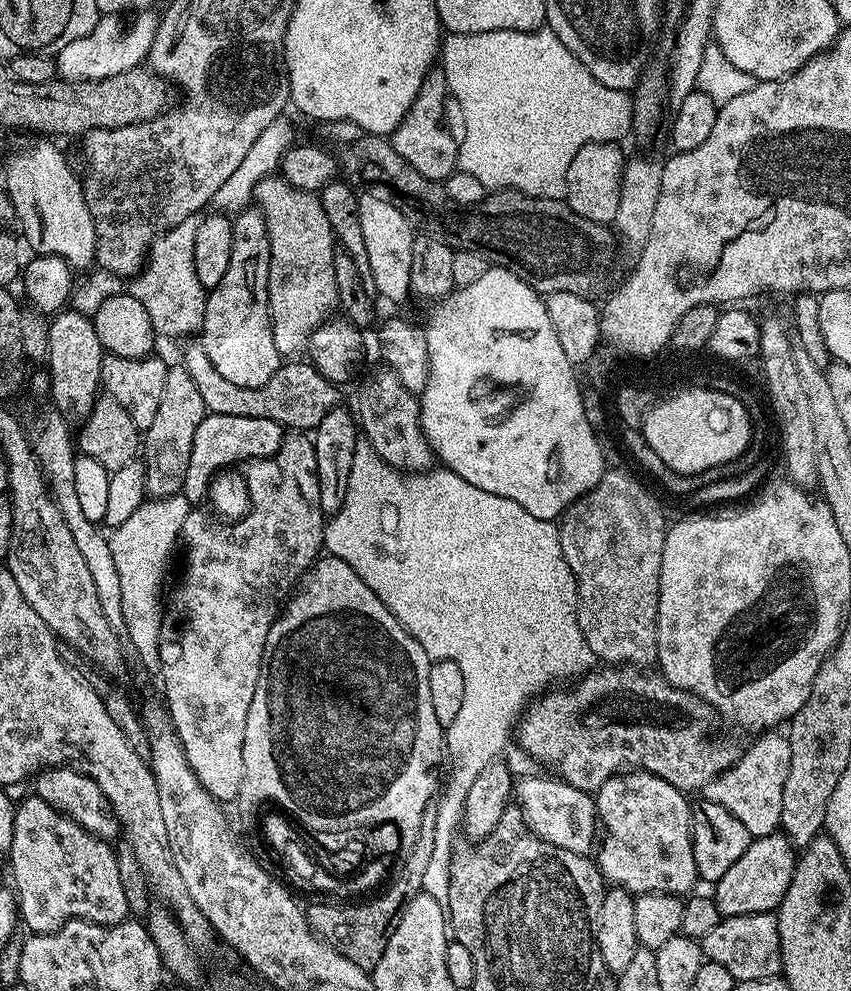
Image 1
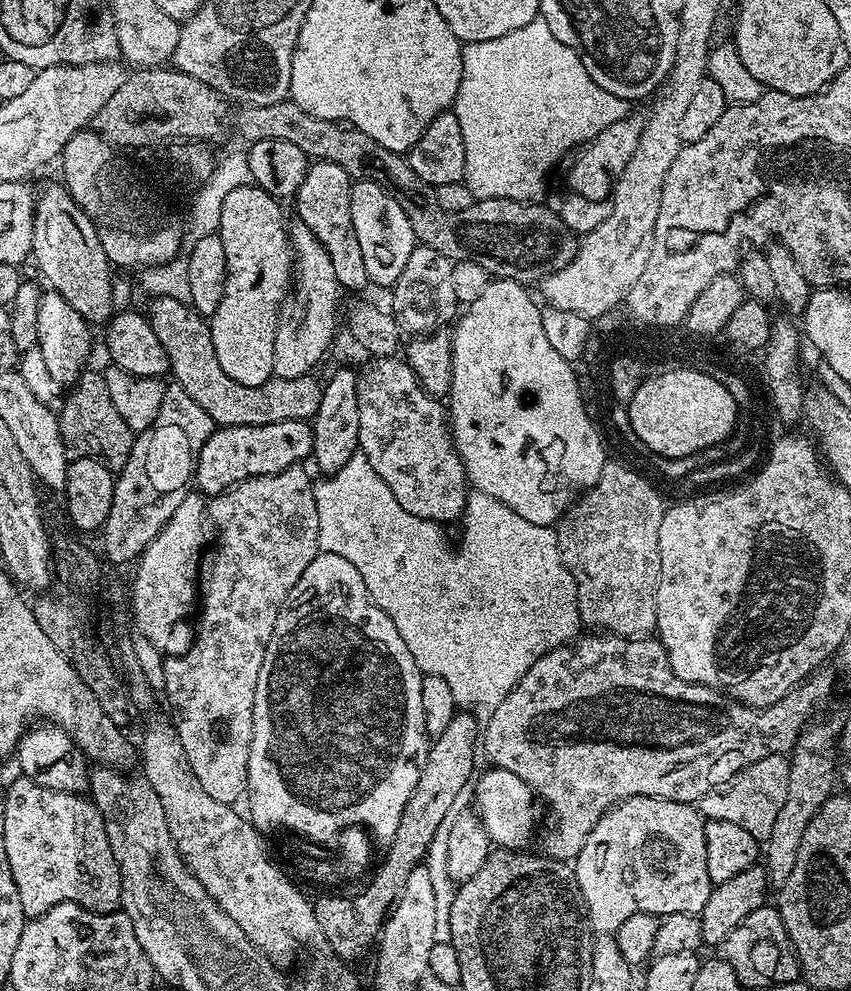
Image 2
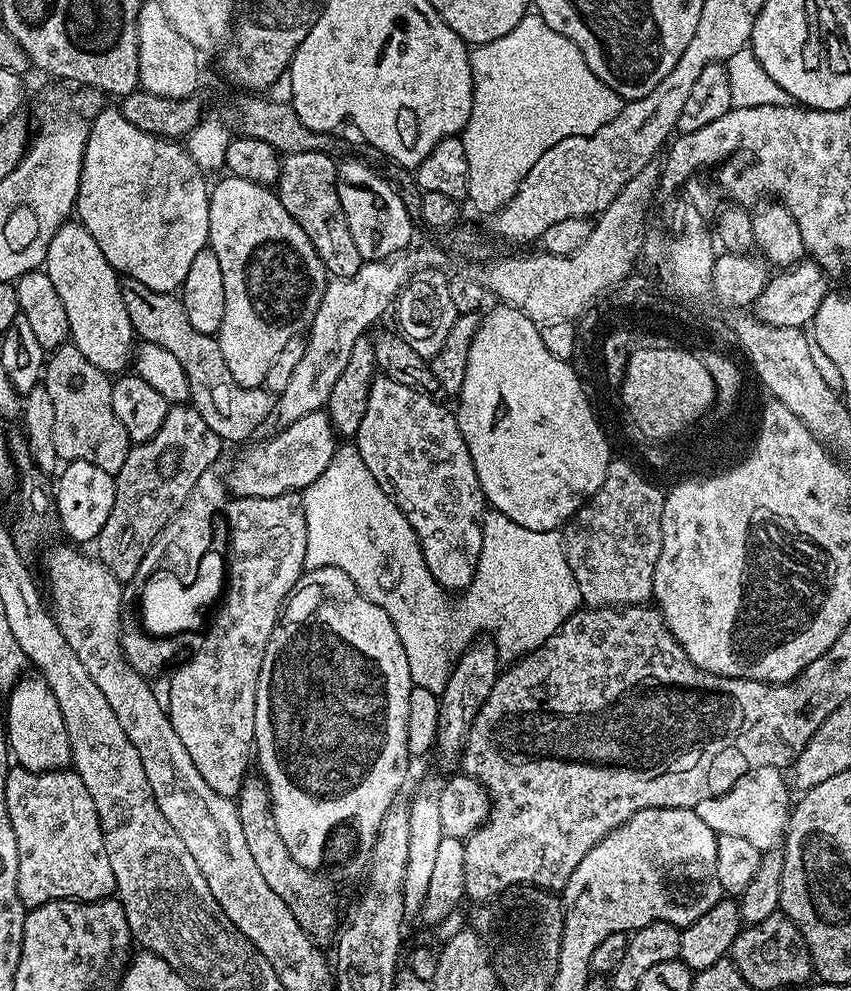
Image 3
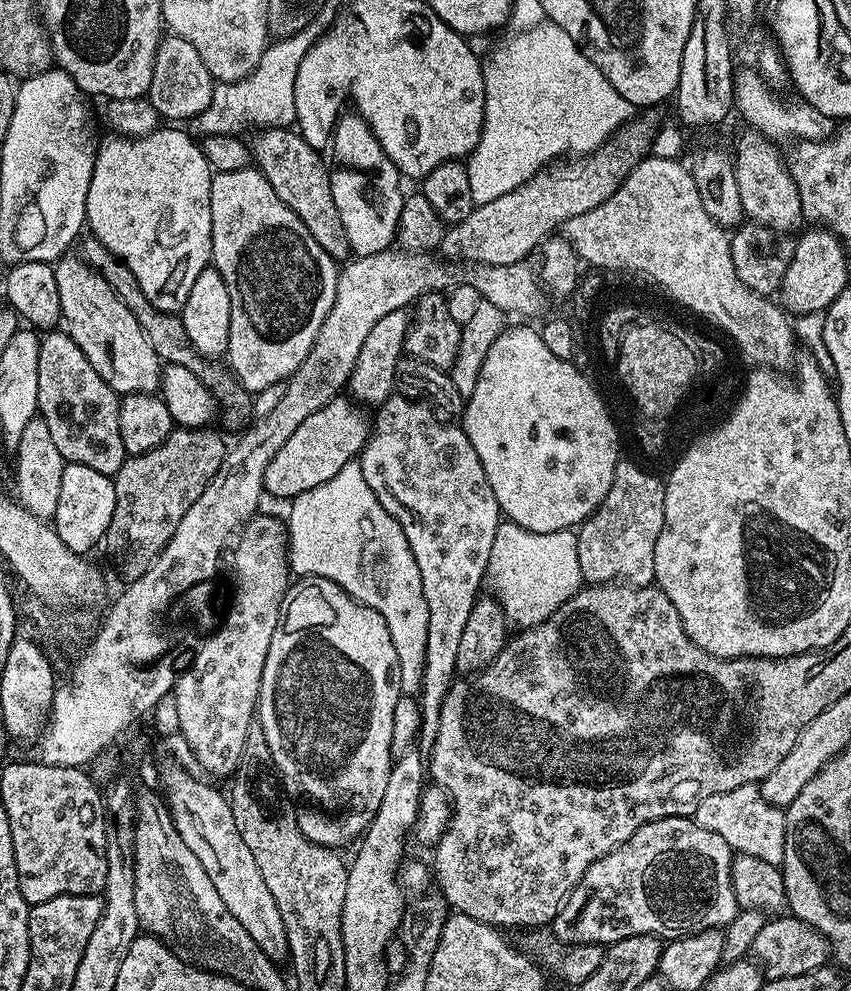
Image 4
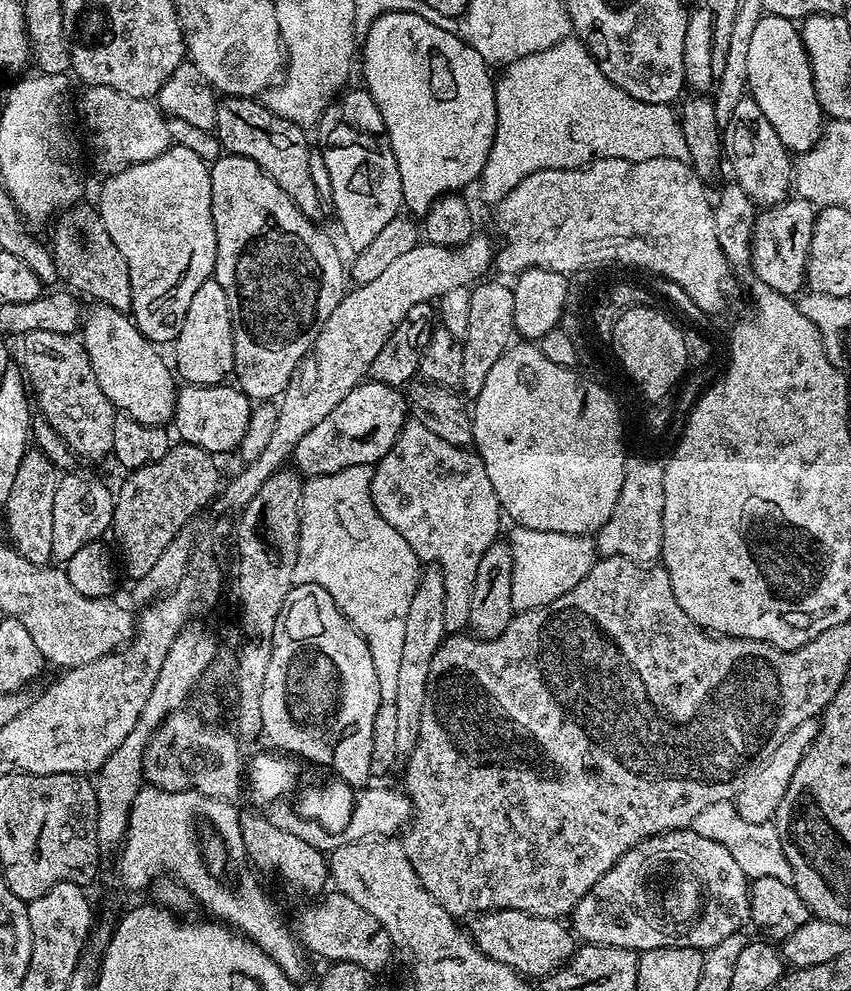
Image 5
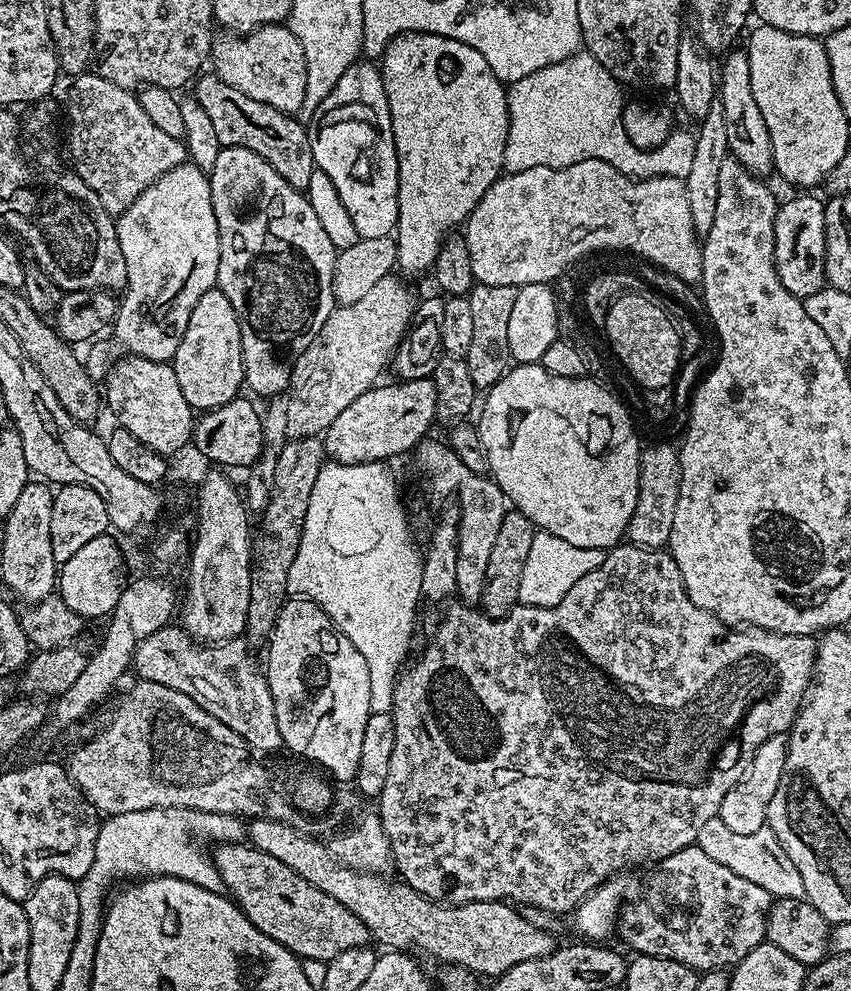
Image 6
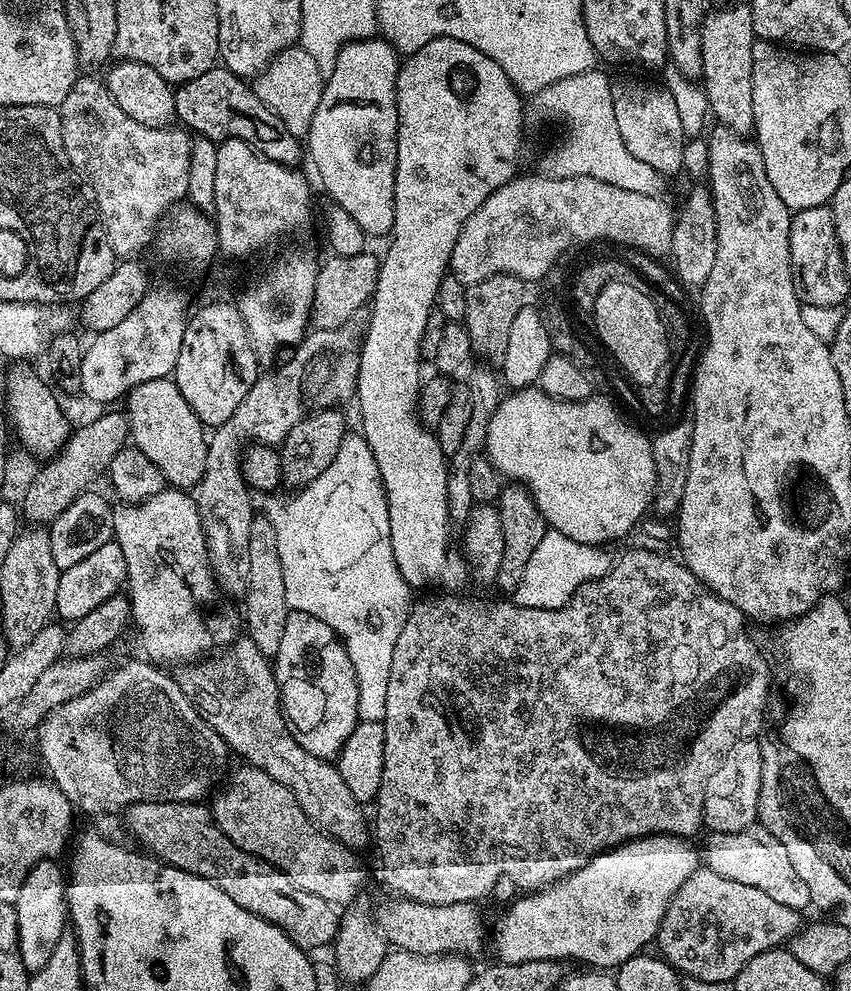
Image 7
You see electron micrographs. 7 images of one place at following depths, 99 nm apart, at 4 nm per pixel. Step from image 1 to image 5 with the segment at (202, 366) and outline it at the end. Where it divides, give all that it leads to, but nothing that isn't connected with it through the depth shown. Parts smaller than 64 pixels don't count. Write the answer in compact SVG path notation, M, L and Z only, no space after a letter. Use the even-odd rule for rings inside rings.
M85 202L77 203L67 209L55 221L56 229L50 241L53 262L57 266L57 274L61 281L73 293L85 292L93 296L93 301L108 304L114 310L128 314L132 311L132 287L130 286L130 270L122 250L114 246L110 234L106 234L106 226L100 217L99 207L92 208Z

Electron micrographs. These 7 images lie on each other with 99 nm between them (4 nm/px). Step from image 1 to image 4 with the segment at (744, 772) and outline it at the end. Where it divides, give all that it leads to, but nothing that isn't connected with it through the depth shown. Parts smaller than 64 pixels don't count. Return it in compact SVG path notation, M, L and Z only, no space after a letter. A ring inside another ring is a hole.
M756 784L738 786L734 790L726 790L722 794L710 794L710 798L702 798L698 802L694 818L698 826L706 830L714 830L714 834L726 838L733 853L754 854L762 862L780 866L784 863L786 850L785 809L776 808L760 793Z

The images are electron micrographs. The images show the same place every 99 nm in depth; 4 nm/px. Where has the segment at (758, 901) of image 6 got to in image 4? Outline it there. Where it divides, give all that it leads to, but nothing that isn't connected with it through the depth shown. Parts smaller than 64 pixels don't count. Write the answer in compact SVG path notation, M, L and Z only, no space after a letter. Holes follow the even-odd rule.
M663 816L661 820L646 822L626 842L610 854L598 858L584 871L582 882L574 886L559 914L552 919L551 931L566 945L598 944L611 946L622 938L638 934L679 938L698 934L702 930L727 928L738 911L734 886L730 878L733 851L726 838L698 826L695 818Z

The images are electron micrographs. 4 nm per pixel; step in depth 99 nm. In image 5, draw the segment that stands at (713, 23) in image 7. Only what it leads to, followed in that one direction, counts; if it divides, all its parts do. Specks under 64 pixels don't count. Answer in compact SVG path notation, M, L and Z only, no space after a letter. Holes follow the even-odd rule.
M744 95L734 109L727 125L722 128L722 152L726 164L732 167L731 179L746 192L757 206L781 204L789 199L794 184L794 160L782 138L770 126L766 114L758 110L758 102Z

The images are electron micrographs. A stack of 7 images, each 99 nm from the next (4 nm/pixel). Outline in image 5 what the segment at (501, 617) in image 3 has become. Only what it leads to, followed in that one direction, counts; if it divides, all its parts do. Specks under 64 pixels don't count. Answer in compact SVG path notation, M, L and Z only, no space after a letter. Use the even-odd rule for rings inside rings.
M519 526L511 529L506 542L512 548L514 558L514 586L512 587L512 607L516 612L525 612L531 608L541 608L554 602L562 594L574 590L582 578L591 570L598 559L598 553L592 536L571 536L561 532L543 532Z

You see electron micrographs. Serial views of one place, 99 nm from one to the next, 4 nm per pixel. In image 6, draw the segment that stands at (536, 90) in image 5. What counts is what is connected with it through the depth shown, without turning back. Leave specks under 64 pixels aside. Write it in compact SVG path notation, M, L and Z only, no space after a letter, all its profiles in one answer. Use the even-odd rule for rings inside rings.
M586 50L514 82L507 89L508 137L503 167L508 172L517 172L534 166L565 168L578 162L601 160L638 180L655 176L684 180L692 169L695 135L674 130L657 148L634 146L622 126L626 100L620 97L620 91L620 81Z

